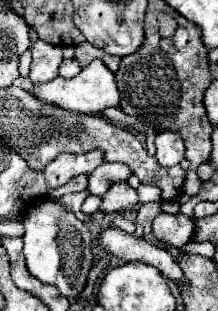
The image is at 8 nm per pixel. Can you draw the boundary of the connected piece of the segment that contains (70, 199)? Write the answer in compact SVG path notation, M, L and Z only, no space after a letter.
M82 191L82 193L72 193L72 195L64 195L62 199L50 199L50 201L56 201L56 203L62 203L66 209L72 209L72 213L80 219L80 221L86 221L88 219L88 215L84 215L82 211L80 211L80 207L82 207L82 201L86 199L86 191Z

